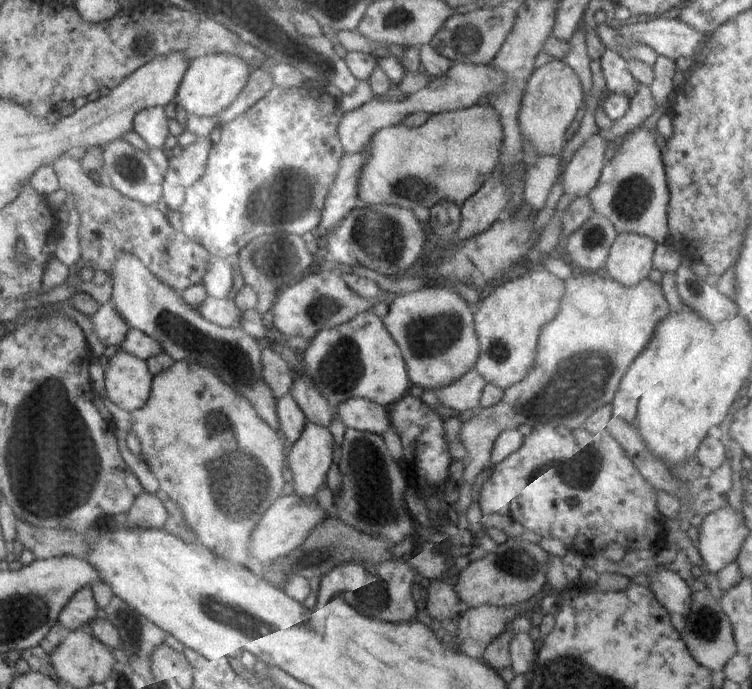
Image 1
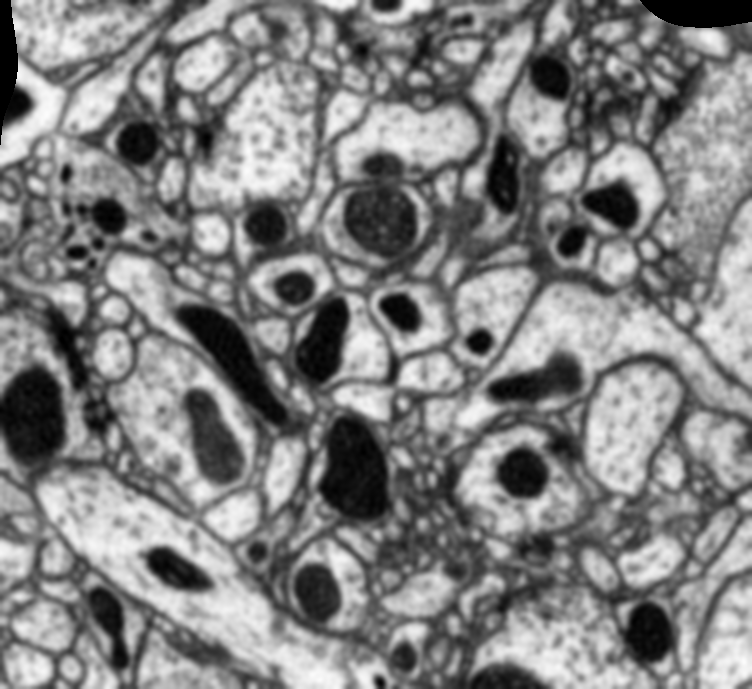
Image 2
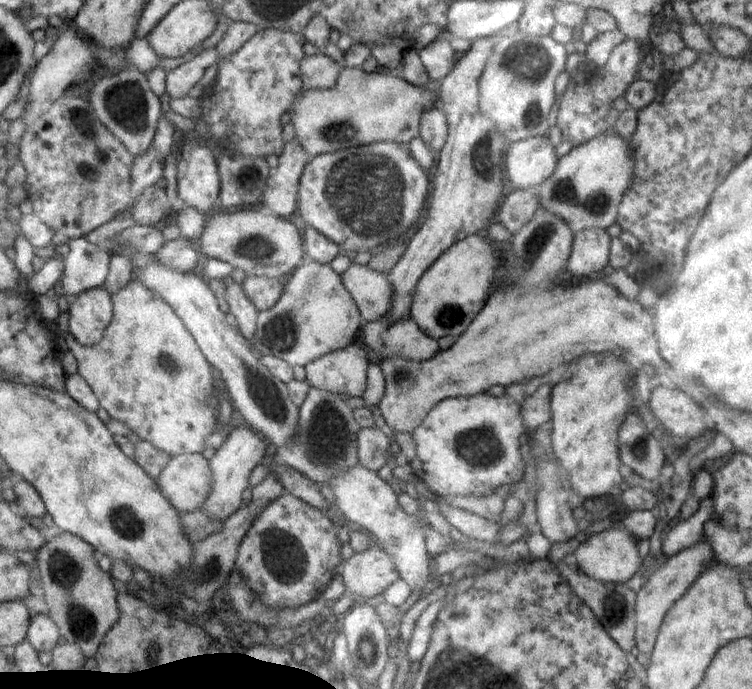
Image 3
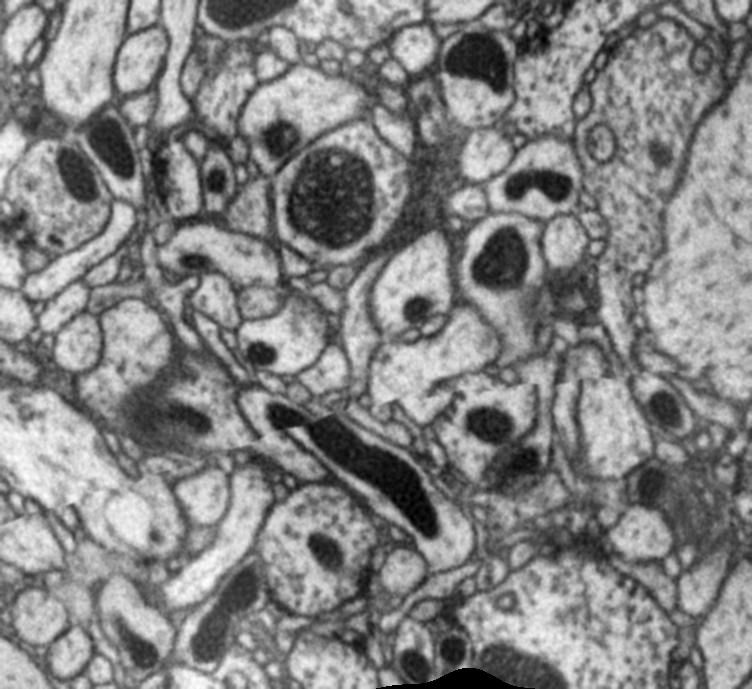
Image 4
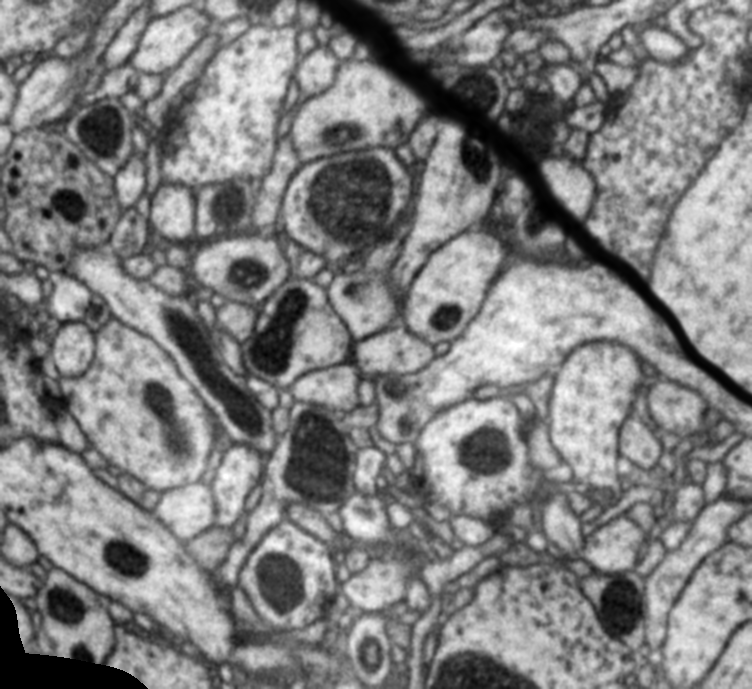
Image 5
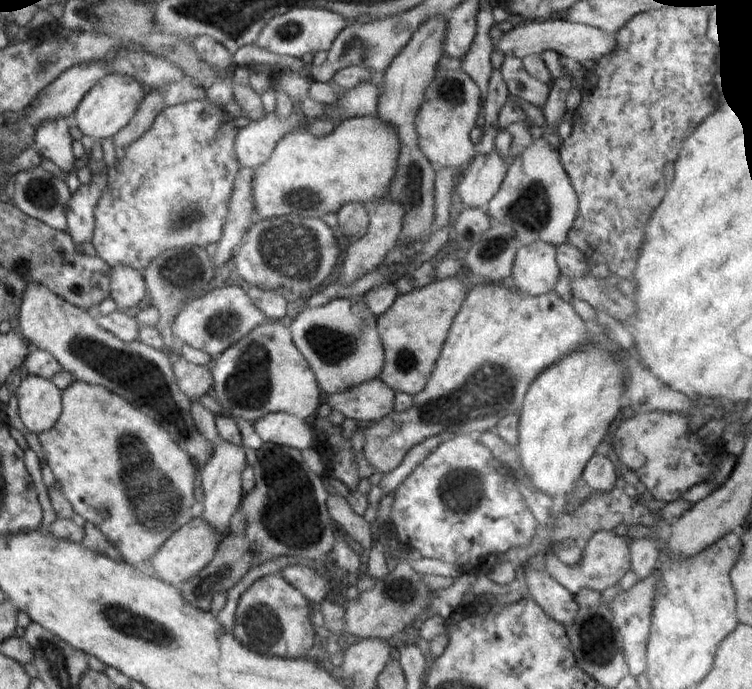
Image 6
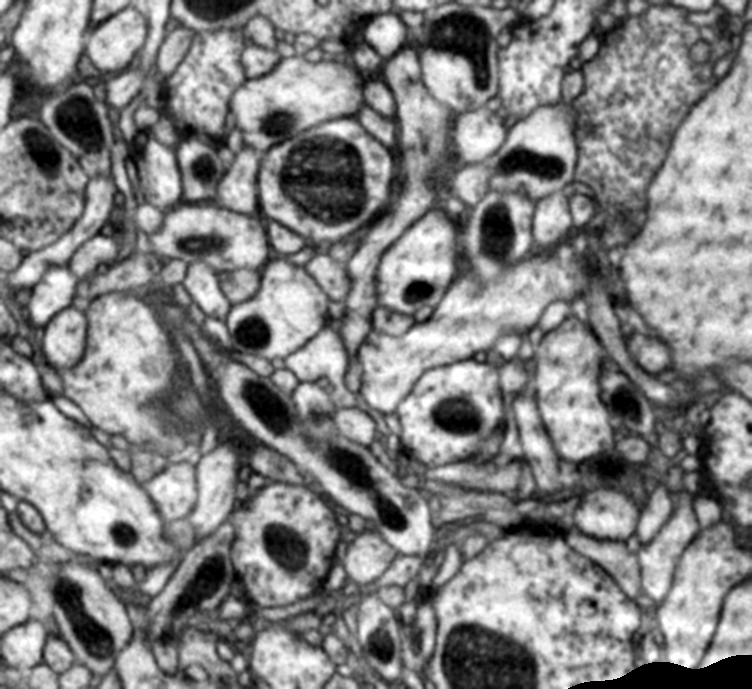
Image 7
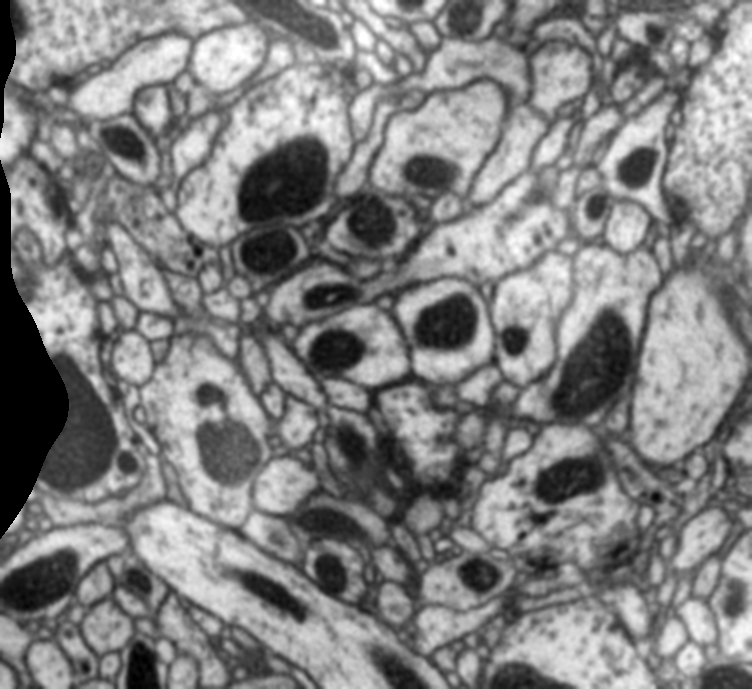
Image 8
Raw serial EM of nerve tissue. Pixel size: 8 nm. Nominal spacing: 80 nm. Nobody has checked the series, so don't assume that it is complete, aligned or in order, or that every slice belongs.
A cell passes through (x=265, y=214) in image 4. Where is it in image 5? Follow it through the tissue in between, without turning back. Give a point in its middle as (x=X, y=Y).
(x=268, y=202)

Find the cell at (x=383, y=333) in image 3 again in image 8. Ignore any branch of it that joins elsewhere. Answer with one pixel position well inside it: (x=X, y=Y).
(x=476, y=390)

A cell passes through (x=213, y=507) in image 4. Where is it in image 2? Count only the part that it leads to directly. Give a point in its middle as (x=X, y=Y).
(x=241, y=515)

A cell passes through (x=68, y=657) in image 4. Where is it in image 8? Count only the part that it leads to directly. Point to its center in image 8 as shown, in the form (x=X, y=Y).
(x=50, y=667)

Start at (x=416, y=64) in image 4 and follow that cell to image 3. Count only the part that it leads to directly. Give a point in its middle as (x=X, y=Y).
(x=439, y=59)

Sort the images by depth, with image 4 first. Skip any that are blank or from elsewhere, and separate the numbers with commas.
4, 7, 3, 5, 2, 6, 1, 8

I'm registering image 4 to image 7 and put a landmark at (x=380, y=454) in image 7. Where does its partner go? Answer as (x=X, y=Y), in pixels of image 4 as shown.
(x=422, y=465)

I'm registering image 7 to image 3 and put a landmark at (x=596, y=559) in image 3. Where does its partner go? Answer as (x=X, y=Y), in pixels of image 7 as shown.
(x=596, y=515)

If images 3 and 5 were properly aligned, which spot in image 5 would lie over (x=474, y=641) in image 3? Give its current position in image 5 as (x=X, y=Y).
(x=480, y=649)

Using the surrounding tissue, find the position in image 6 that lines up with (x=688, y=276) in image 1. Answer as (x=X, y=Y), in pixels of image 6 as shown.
(x=595, y=277)

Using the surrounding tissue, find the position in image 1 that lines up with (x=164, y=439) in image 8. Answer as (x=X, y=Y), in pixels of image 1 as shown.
(x=162, y=472)

